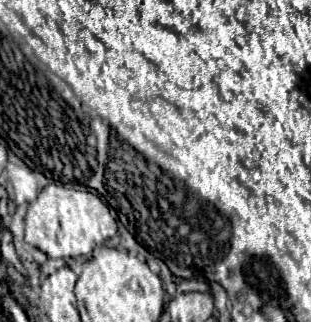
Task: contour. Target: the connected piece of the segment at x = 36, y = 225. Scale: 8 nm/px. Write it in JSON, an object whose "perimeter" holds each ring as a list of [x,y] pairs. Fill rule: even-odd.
{"perimeter":[[[47,185],[29,205],[25,215],[25,241],[41,249],[51,259],[89,255],[97,245],[117,233],[117,223],[109,207],[89,191],[67,189],[65,185]]]}

